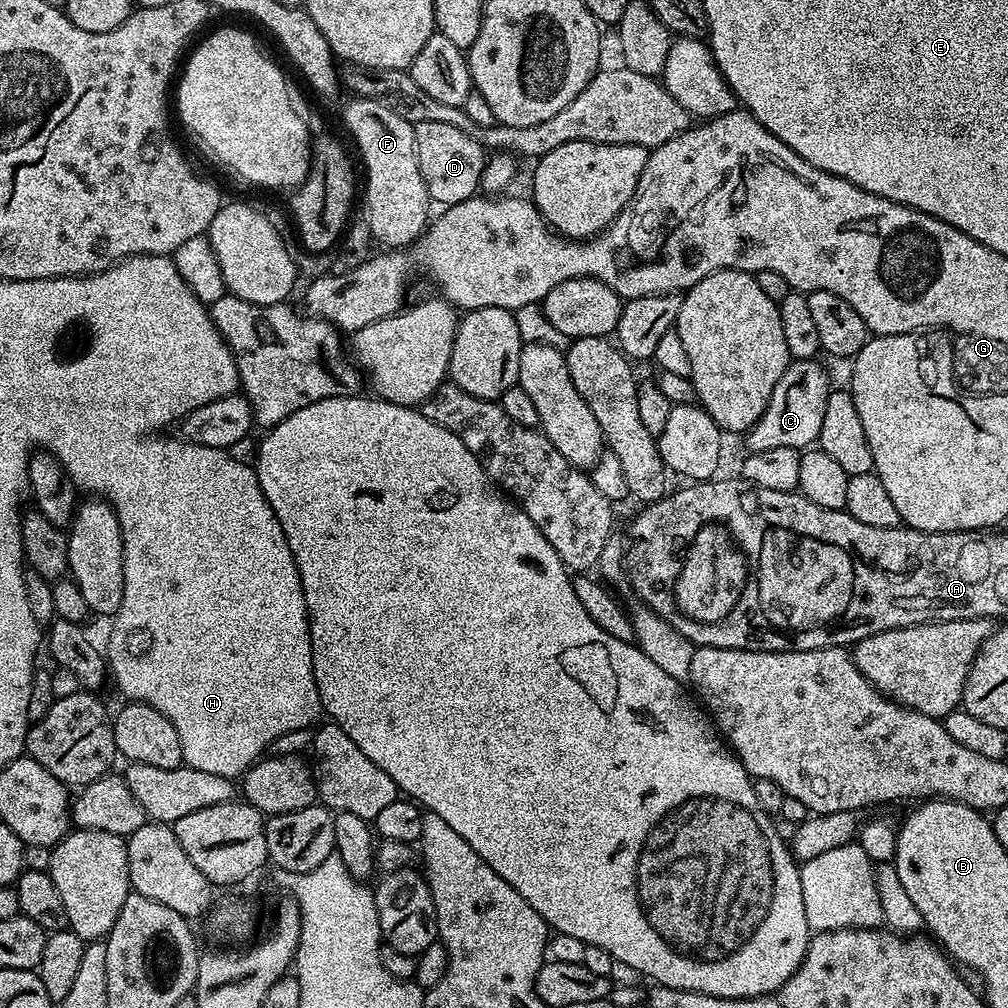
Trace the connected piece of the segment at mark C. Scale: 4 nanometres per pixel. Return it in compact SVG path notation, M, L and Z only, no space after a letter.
M819 359L792 360L788 369L778 378L770 402L758 422L746 433L748 452L775 450L778 446L807 449L815 445L822 430L822 414L826 414L826 398L830 391L828 372Z

